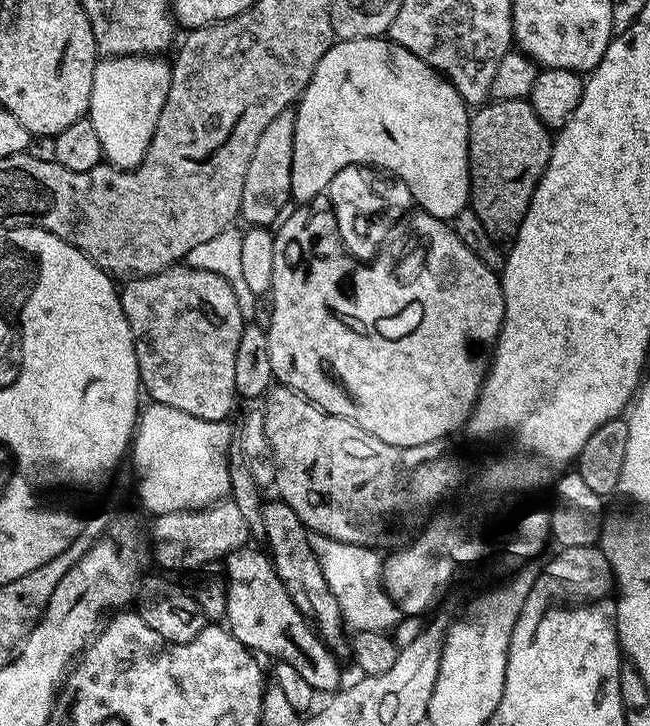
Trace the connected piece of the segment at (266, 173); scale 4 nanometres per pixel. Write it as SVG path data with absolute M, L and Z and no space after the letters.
M289 110L278 114L278 118L273 118L266 125L266 130L262 130L261 136L258 137L258 143L254 146L254 155L250 157L250 166L246 166L246 182L242 182L242 206L239 219L245 220L245 225L268 228L285 215L292 200L290 170L294 162L295 125L296 113Z

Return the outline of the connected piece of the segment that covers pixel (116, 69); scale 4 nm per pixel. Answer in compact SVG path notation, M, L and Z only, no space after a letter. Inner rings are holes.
M163 55L109 56L97 59L94 82L90 86L88 119L102 142L104 160L115 168L137 168L146 158L146 150L154 138L166 94L170 94L171 63Z

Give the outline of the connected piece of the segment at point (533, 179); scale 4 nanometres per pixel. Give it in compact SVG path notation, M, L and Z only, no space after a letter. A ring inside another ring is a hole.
M492 100L477 107L468 121L468 194L470 206L478 218L482 218L482 226L498 242L511 242L518 234L518 226L522 226L522 218L526 218L526 210L530 206L530 198L546 170L546 162L550 162L553 133L534 114L527 100Z

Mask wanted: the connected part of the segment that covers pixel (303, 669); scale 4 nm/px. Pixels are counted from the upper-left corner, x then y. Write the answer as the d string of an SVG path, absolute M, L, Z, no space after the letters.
M245 546L228 553L223 561L224 575L228 578L226 590L226 610L223 615L228 619L228 631L238 638L253 653L265 652L273 656L273 661L294 666L306 682L317 693L331 694L341 687L340 664L337 653L325 644L311 620L294 606L282 578L272 565L271 555L267 551Z

